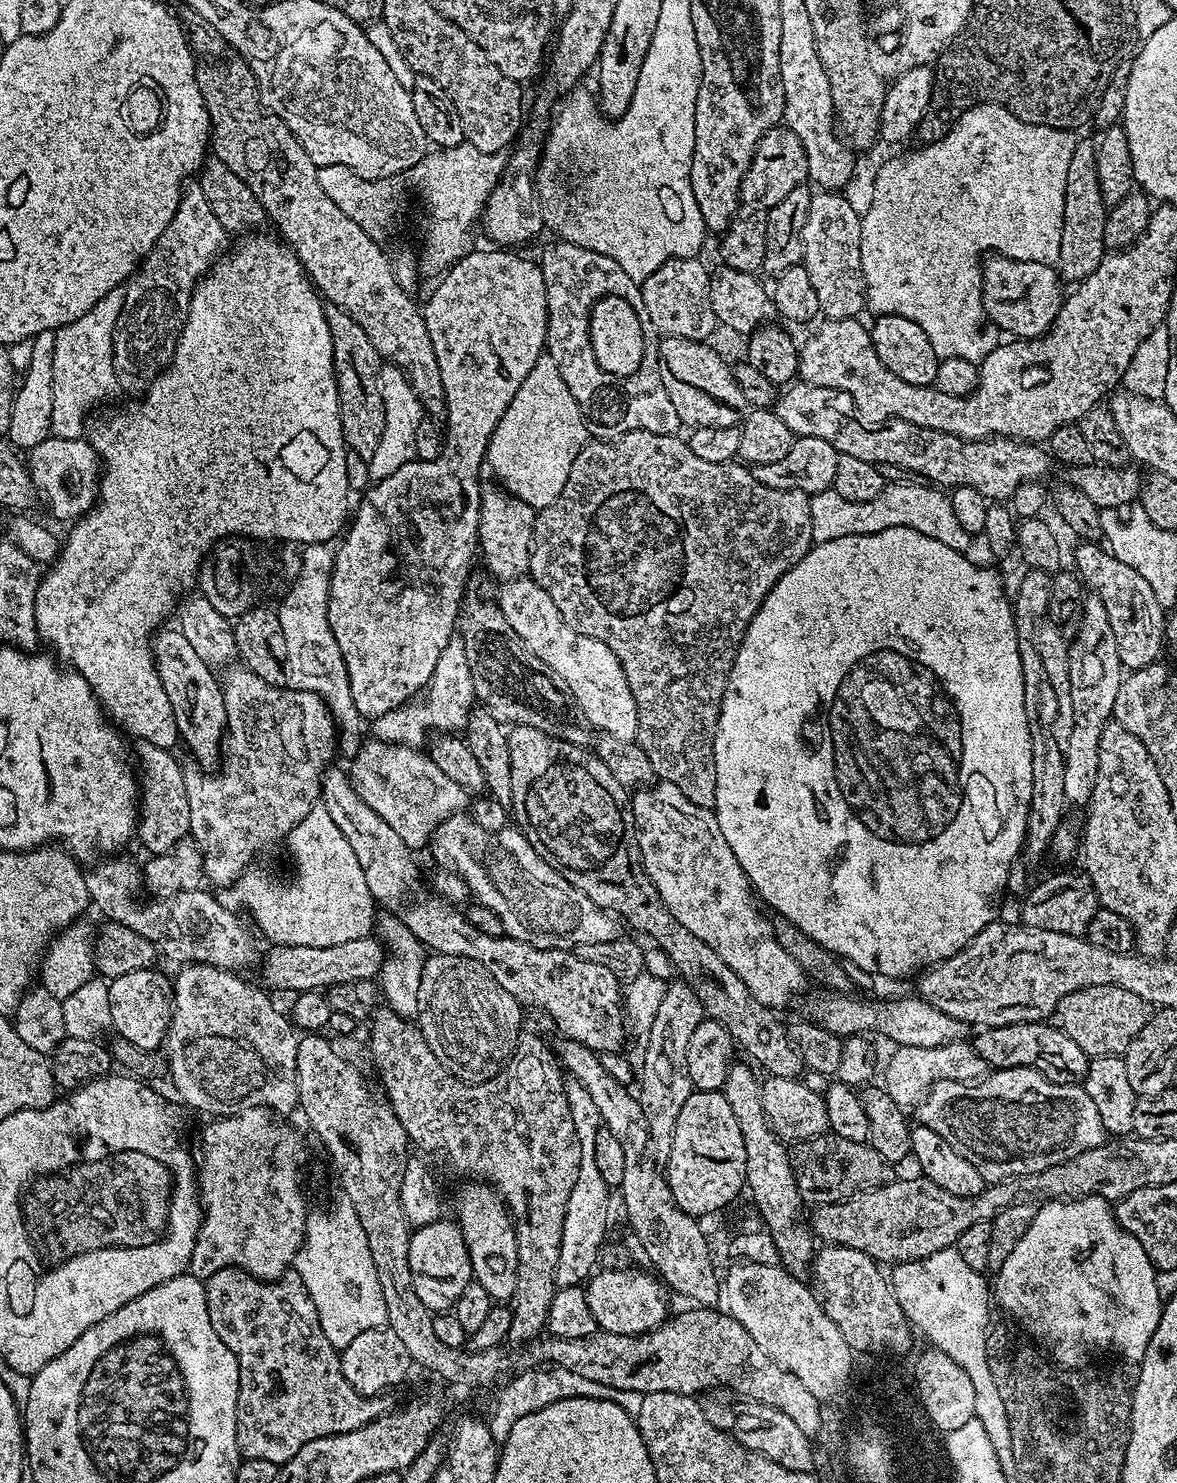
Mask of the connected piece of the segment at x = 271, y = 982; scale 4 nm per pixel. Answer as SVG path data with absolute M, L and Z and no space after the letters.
M375 935L353 938L351 942L338 942L338 946L290 946L277 944L269 947L268 957L259 965L263 987L281 988L290 994L304 991L327 990L338 982L376 980L384 965L386 949Z

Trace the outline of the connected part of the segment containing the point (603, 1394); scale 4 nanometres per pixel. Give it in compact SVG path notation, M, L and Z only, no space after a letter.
M545 1366L540 1369L517 1373L502 1387L504 1388L498 1396L496 1408L488 1420L491 1436L497 1442L502 1442L509 1436L510 1430L513 1429L514 1422L518 1418L525 1417L526 1414L533 1413L534 1410L544 1409L556 1401L564 1400L566 1397L590 1396L598 1397L600 1400L612 1400L622 1406L632 1417L636 1417L642 1410L642 1398L644 1396L640 1391L620 1391L617 1388L602 1386L600 1383L592 1382L580 1374L574 1374L573 1371L555 1366Z

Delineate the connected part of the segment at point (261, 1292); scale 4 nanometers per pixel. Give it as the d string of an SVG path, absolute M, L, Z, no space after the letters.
M223 1268L206 1281L210 1322L226 1346L236 1353L240 1363L240 1385L236 1407L236 1444L244 1460L265 1460L278 1466L285 1464L302 1446L318 1438L337 1436L358 1430L389 1411L390 1404L383 1395L363 1396L342 1374L340 1352L322 1334L318 1310L294 1270L289 1270L279 1280L271 1282L251 1276L243 1268Z

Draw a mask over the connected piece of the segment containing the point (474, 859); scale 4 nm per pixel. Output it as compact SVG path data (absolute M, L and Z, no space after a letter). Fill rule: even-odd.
M457 814L446 817L435 828L448 836L448 840L440 844L440 856L444 856L440 864L463 876L471 895L477 901L487 904L490 910L494 910L494 914L504 912L504 916L528 916L524 924L536 924L536 936L524 936L522 942L542 948L574 950L580 943L610 942L618 936L617 921L609 913L598 907L586 893L580 896L582 890L572 892L572 883L564 884L566 878L560 880L563 876L561 873L556 876L560 869L550 862L540 864L540 860L536 860L538 850L534 850L534 846L519 827L505 826L499 831L488 831L479 819L471 820L468 814ZM540 868L548 868L548 872L540 876Z

